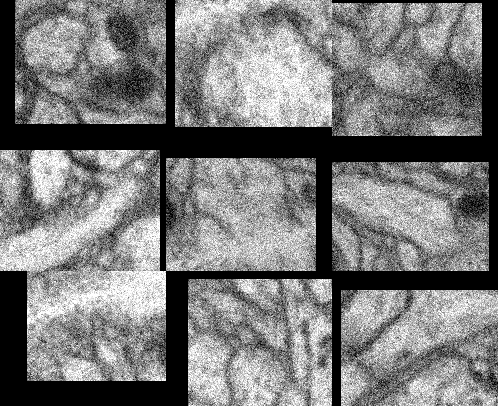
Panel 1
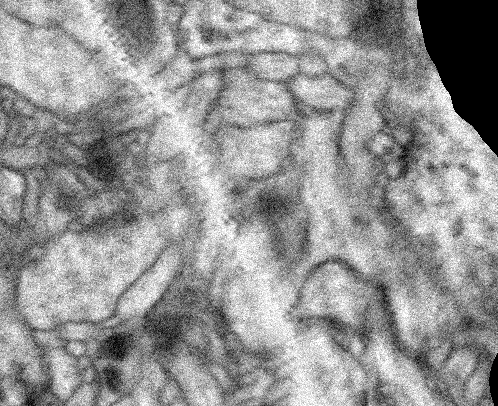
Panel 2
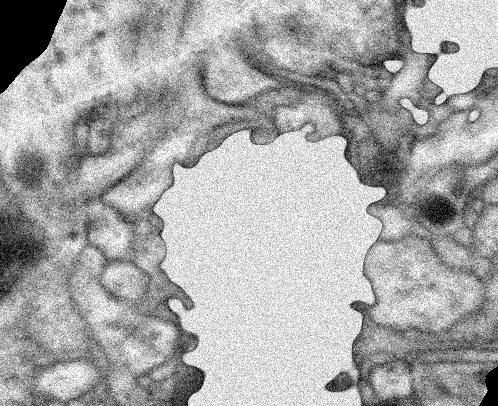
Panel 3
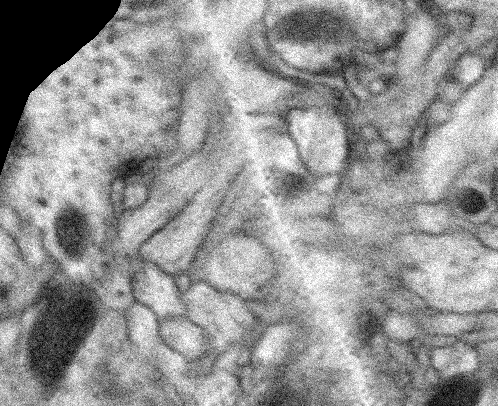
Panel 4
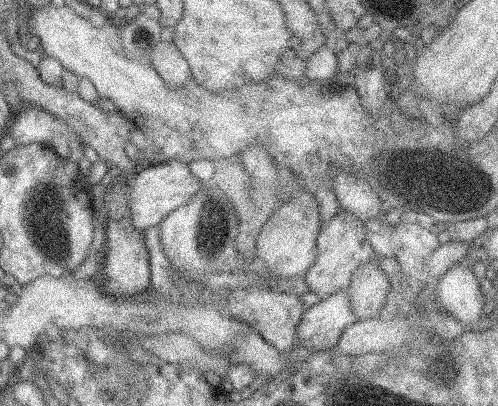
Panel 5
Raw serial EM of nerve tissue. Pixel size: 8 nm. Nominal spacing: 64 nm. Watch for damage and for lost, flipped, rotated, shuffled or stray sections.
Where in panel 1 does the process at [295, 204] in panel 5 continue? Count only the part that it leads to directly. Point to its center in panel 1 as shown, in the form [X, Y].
[202, 368]

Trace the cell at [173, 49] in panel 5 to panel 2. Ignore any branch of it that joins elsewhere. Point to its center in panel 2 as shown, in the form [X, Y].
[140, 299]

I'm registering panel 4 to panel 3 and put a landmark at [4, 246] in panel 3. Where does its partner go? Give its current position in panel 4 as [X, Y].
[57, 313]

